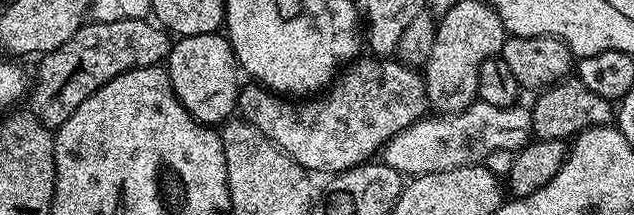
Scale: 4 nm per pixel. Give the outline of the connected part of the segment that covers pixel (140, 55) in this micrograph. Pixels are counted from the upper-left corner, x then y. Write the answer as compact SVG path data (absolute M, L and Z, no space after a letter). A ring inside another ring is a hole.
M122 19L114 22L83 23L64 46L45 53L38 64L38 77L33 77L28 92L28 108L40 123L56 130L76 114L76 106L84 102L100 86L133 68L152 68L169 57L171 35L147 19Z

